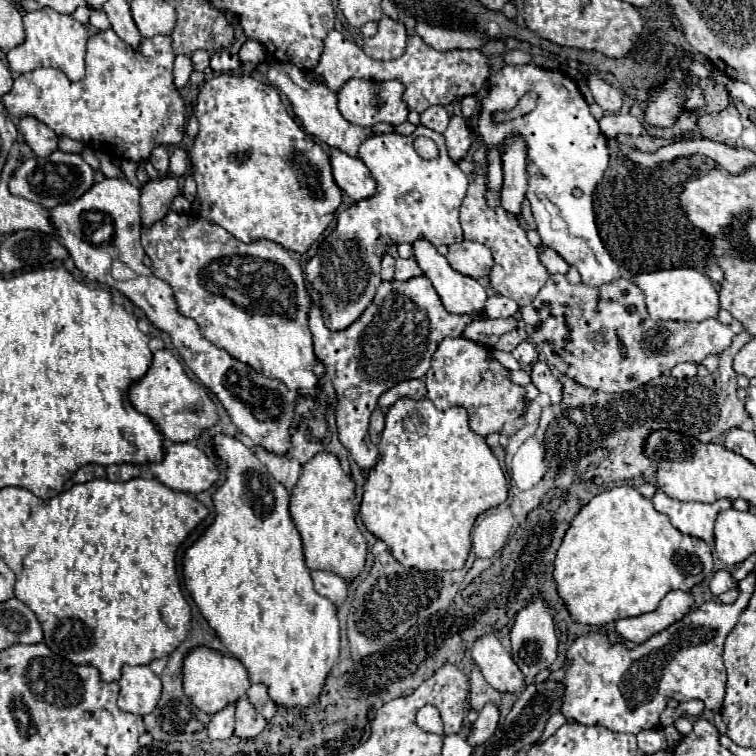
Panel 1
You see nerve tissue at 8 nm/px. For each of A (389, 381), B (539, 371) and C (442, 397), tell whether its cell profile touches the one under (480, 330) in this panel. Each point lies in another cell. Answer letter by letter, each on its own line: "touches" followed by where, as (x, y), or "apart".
A: touches (471, 323)
B: apart
C: touches (477, 341)

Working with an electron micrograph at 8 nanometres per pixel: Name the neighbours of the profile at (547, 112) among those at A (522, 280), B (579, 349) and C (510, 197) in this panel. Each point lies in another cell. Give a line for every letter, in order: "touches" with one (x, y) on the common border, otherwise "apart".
A: touches (484, 196)
B: touches (603, 283)
C: touches (502, 166)

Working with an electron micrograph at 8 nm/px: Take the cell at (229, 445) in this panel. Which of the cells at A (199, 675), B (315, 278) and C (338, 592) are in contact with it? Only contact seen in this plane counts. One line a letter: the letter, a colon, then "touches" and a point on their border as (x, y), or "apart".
A: touches (242, 665)
B: apart
C: touches (320, 593)

